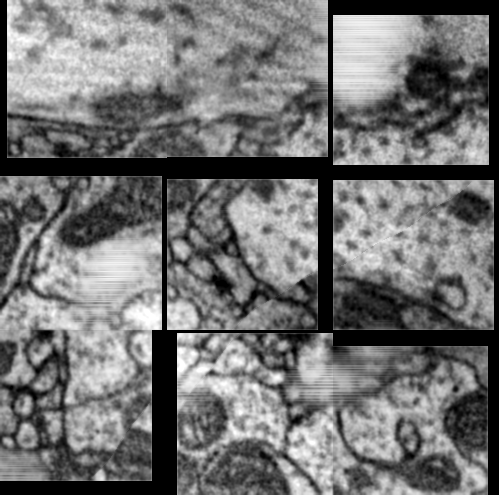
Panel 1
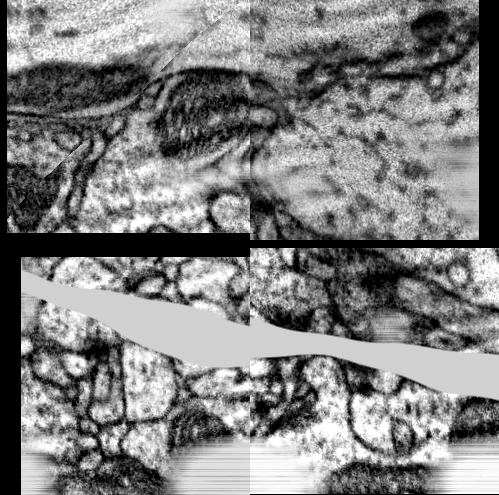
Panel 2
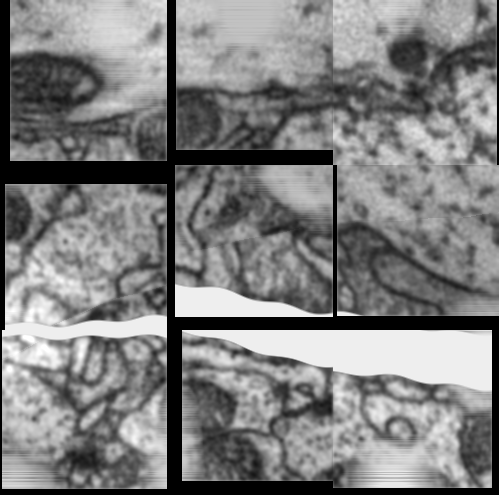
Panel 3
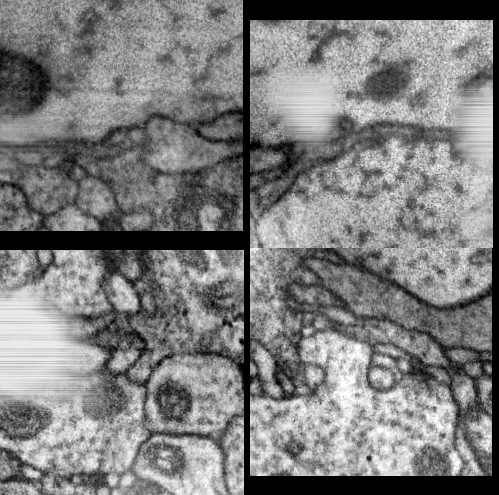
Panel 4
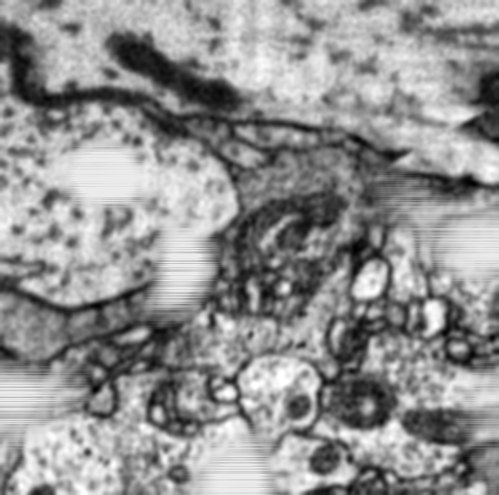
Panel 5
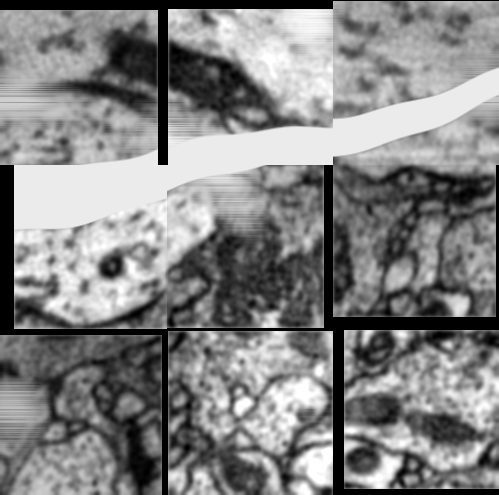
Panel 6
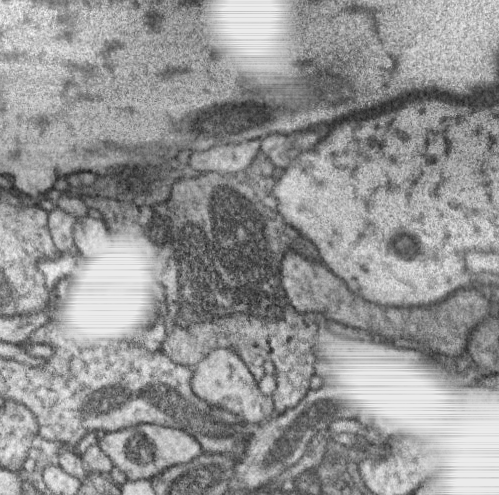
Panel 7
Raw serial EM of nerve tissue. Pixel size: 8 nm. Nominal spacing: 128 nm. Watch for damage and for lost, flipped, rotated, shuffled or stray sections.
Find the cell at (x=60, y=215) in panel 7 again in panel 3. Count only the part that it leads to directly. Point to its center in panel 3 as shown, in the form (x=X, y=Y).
(x=81, y=258)

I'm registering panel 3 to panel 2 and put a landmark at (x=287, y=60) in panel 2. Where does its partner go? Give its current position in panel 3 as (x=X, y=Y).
(x=290, y=56)

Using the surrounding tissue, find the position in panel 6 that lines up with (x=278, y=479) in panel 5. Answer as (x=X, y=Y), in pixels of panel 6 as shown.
(x=295, y=485)

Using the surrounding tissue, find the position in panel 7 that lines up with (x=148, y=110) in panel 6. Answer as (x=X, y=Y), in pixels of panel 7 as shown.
(x=333, y=133)

